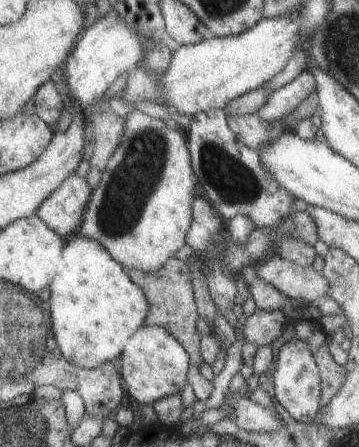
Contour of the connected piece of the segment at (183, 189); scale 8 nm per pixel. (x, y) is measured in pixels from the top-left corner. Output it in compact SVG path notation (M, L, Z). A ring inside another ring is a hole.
M131 109L123 120L123 132L121 132L120 142L115 147L115 150L111 152L109 158L107 158L97 186L91 190L87 206L85 206L83 216L81 217L81 224L79 224L79 236L99 242L107 251L107 254L125 270L131 268L141 272L155 272L168 258L173 257L177 250L185 244L185 233L187 232L187 228L189 228L189 224L191 224L191 202L193 202L193 198L199 195L198 185L191 168L191 160L186 144L186 138L182 129L175 129L168 122L155 119L145 115L141 111Z

